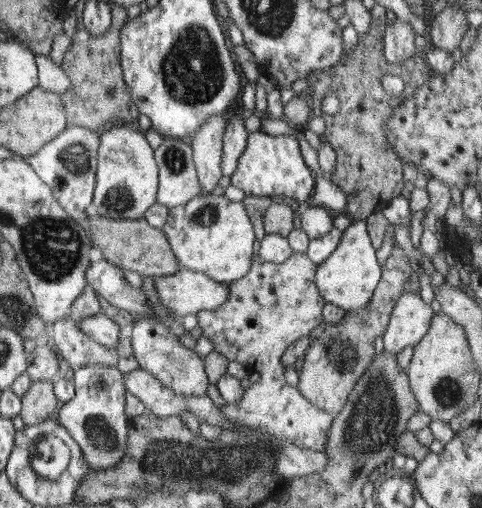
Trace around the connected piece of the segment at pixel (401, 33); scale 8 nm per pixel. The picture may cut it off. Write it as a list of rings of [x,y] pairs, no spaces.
[[[399,21],[386,22],[385,33],[383,34],[384,56],[395,64],[404,64],[412,60],[418,51],[414,47],[414,28],[410,23]]]

